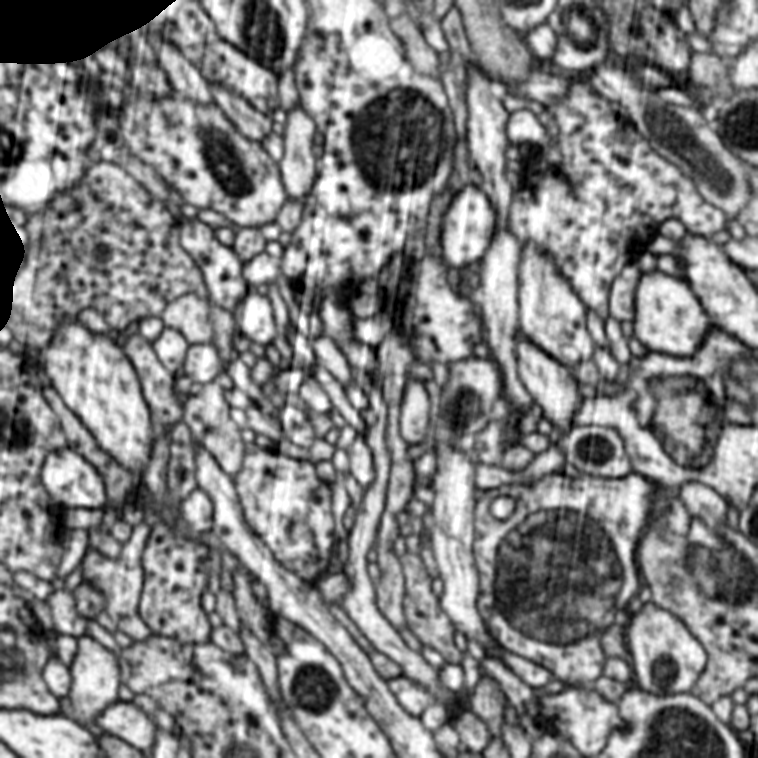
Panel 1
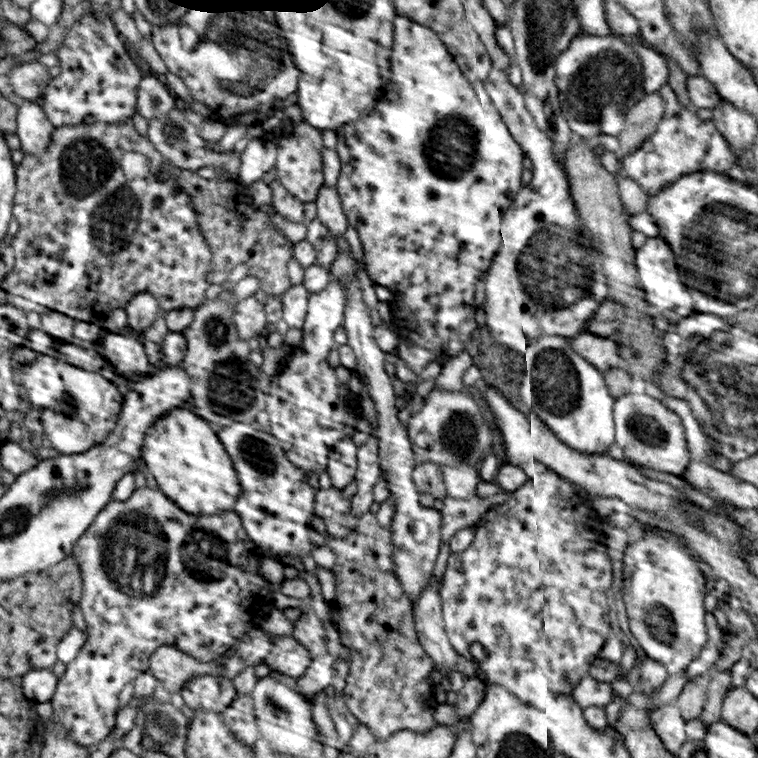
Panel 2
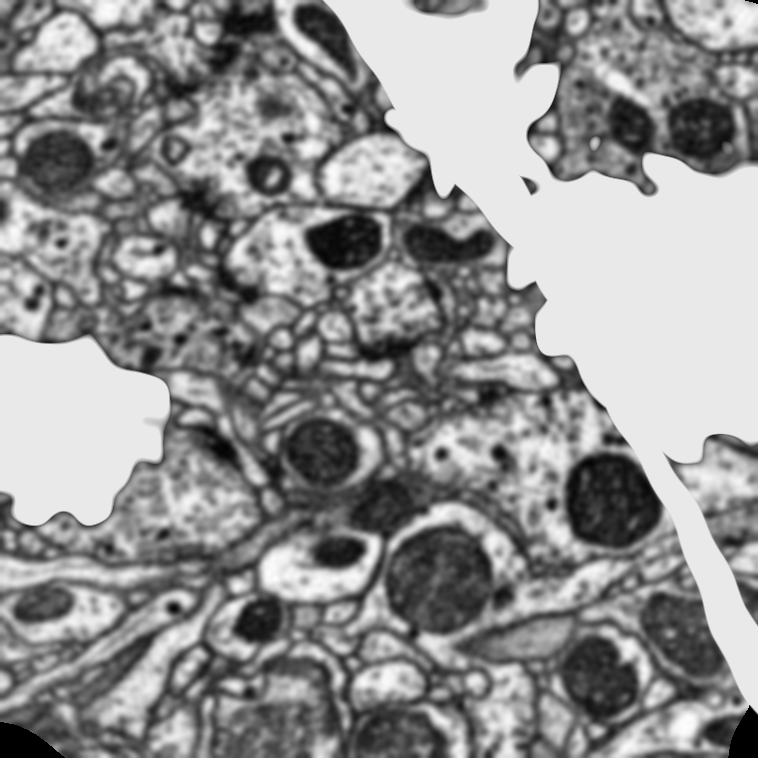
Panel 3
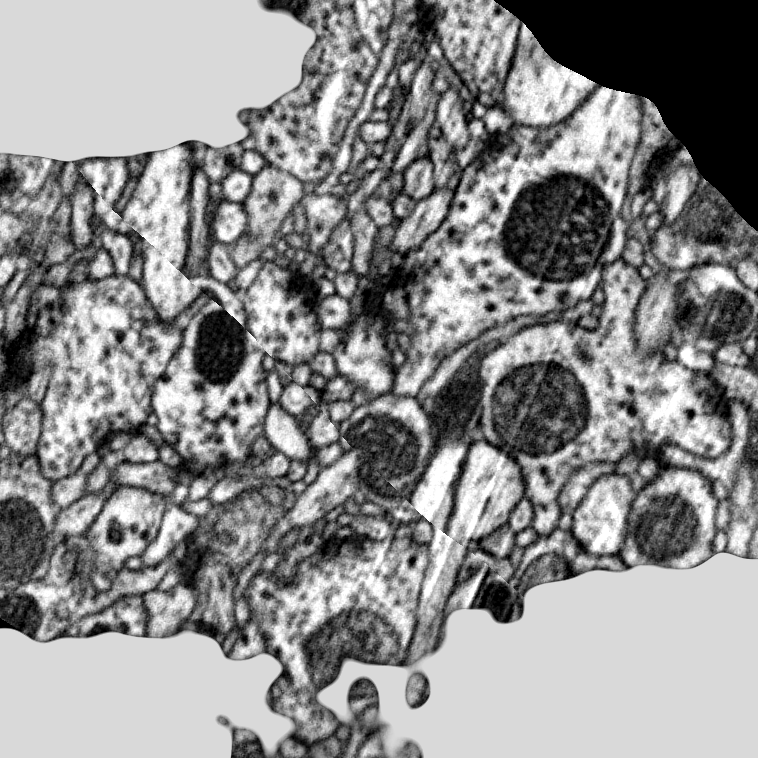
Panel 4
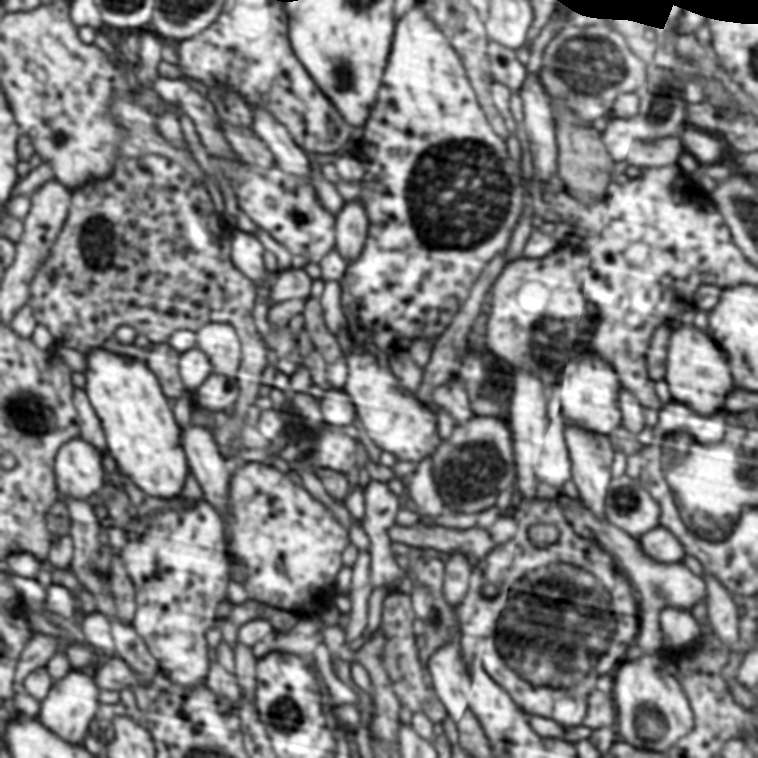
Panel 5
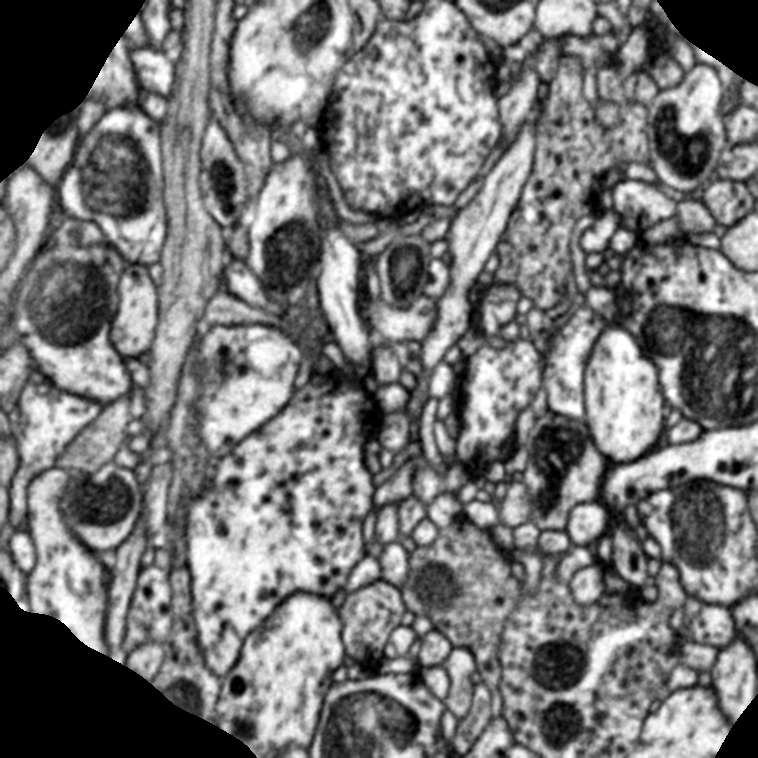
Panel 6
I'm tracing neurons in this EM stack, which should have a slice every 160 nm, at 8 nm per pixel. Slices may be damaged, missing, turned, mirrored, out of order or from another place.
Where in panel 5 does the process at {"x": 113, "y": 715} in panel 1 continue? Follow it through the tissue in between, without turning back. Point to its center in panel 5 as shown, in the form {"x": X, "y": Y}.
{"x": 131, "y": 747}

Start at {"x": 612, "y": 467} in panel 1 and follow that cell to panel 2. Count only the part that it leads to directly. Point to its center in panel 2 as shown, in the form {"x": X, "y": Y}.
{"x": 651, "y": 435}

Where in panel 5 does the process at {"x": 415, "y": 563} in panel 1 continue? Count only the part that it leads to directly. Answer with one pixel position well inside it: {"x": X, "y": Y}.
{"x": 410, "y": 680}

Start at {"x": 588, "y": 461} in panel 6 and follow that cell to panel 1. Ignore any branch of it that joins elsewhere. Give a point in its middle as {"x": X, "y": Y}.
{"x": 193, "y": 318}

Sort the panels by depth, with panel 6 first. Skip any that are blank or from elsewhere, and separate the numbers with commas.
6, 2, 3, 4, 5, 1

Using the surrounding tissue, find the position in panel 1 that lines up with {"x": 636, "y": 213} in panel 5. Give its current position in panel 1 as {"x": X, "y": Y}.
{"x": 573, "y": 158}

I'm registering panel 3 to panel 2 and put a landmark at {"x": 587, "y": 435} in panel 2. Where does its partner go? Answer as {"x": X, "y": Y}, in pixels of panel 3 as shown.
{"x": 262, "y": 572}

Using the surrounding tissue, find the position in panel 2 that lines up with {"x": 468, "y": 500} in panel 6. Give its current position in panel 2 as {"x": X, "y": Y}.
{"x": 279, "y": 311}

